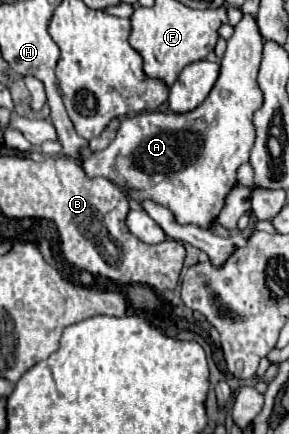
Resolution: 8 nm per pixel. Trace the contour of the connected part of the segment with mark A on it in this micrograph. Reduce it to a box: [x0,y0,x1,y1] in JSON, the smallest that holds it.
[83,17,263,229]

